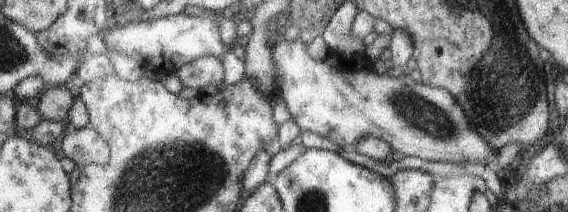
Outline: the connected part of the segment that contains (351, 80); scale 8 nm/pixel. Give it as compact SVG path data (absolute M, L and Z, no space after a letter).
M298 37L292 40L283 38L270 49L273 73L278 79L278 85L273 85L274 94L282 97L291 120L296 123L301 133L308 131L318 137L325 137L340 149L352 145L361 138L372 136L382 138L382 141L390 145L393 151L400 151L402 155L410 155L418 159L442 163L486 161L488 165L495 165L498 150L492 149L480 135L470 129L468 119L464 117L462 109L458 107L452 95L446 93L444 89L414 82L409 74L398 77L390 77L386 73L378 74L373 65L360 54L351 57L329 51L323 60L314 59L308 53L307 46Z

